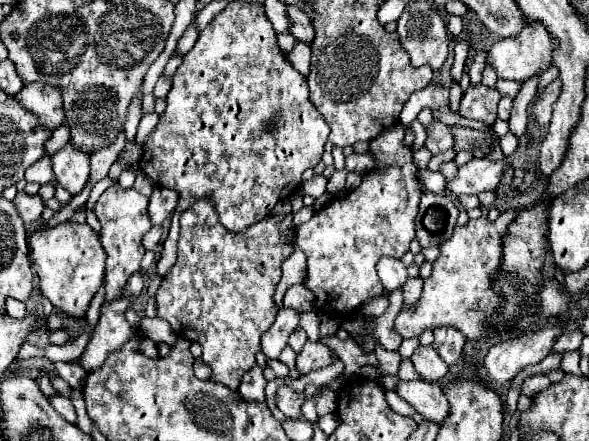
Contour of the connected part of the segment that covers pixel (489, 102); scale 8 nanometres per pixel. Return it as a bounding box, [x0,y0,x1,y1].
[460,84,500,126]

